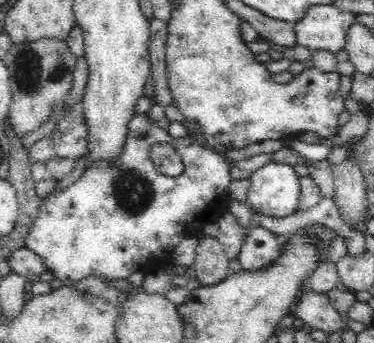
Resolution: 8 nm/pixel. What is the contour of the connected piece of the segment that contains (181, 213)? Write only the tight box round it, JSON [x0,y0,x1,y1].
[25,113,233,286]

